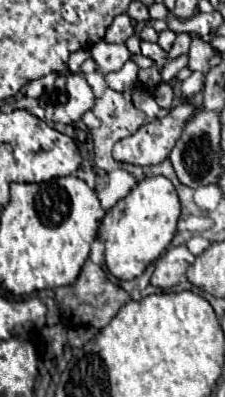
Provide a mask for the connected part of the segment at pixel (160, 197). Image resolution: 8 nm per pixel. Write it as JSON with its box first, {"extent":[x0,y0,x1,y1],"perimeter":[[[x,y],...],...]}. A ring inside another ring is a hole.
{"extent":[97,176,181,280],"perimeter":[[[151,176],[137,182],[137,186],[123,200],[119,200],[111,210],[107,210],[101,222],[97,236],[105,244],[107,270],[117,280],[137,278],[171,244],[177,232],[179,214],[181,206],[171,180],[167,180],[165,176]]]}

